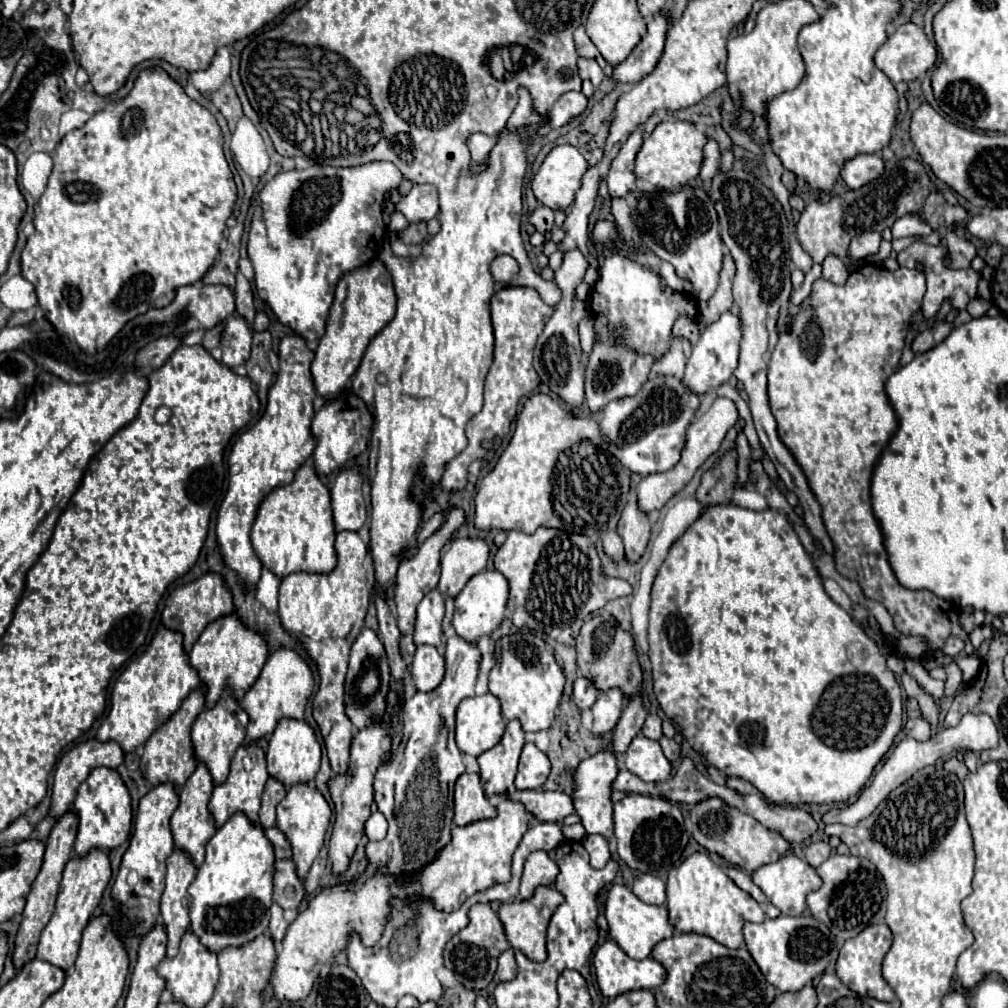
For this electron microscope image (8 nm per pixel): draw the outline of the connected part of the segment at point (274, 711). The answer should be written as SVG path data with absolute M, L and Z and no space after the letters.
M290 647L276 649L268 657L260 677L246 691L246 695L242 697L242 703L240 703L246 709L248 717L250 717L250 723L246 727L246 733L248 733L246 735L246 743L256 741L256 739L266 737L268 733L272 733L280 717L302 719L306 703L308 703L312 691L314 691L314 675L312 675L312 669L306 663L306 659L302 655L298 655Z

